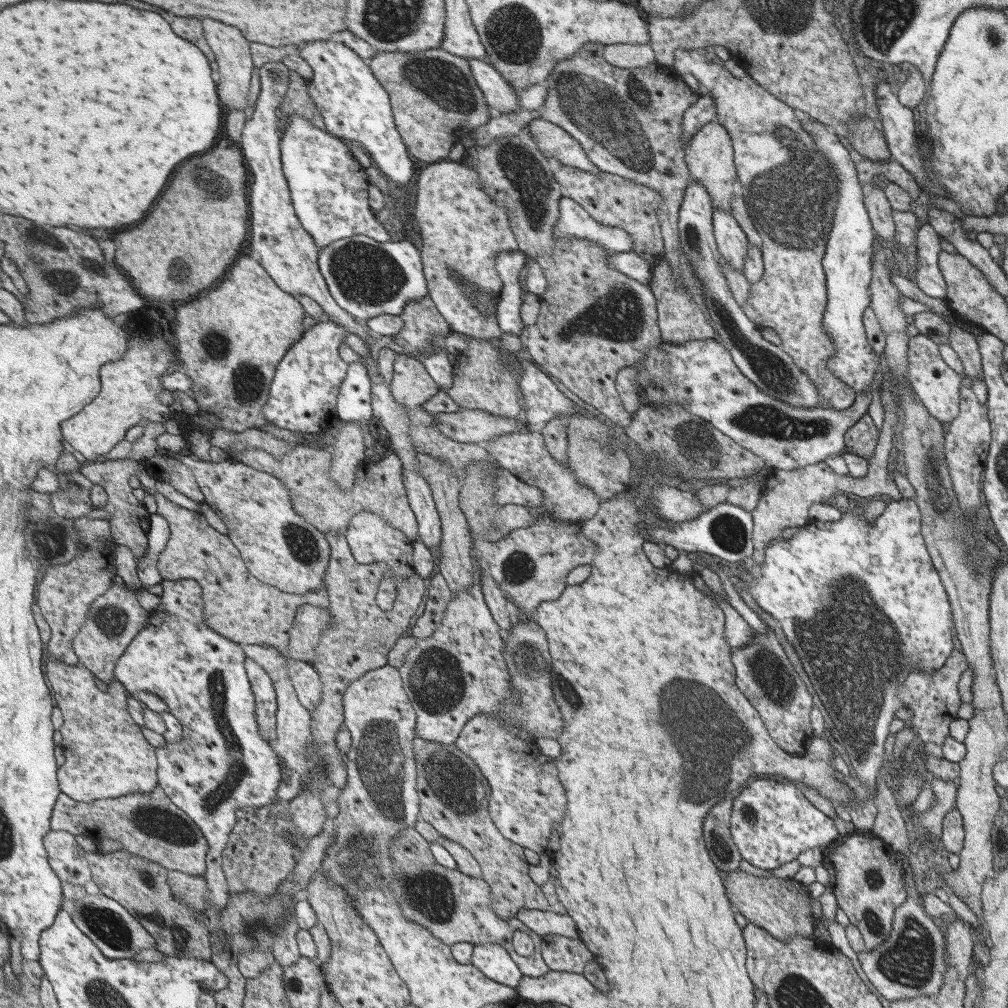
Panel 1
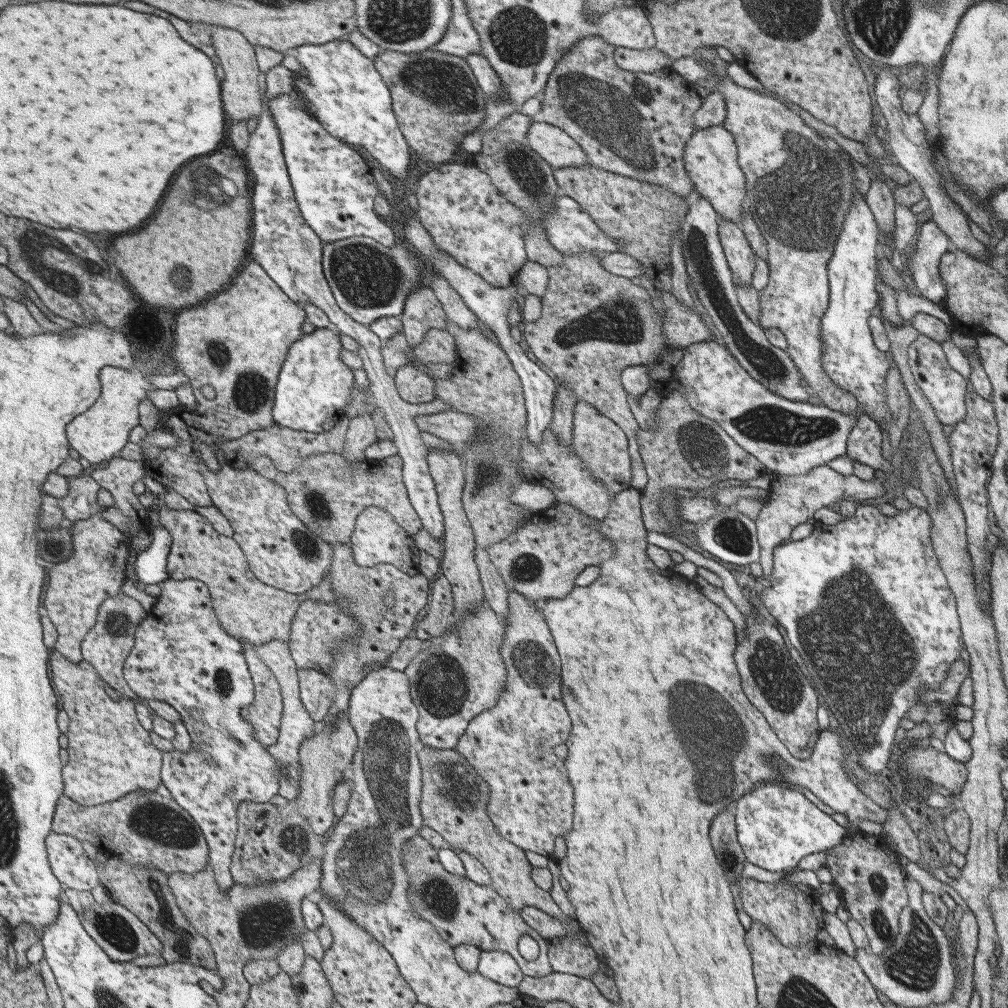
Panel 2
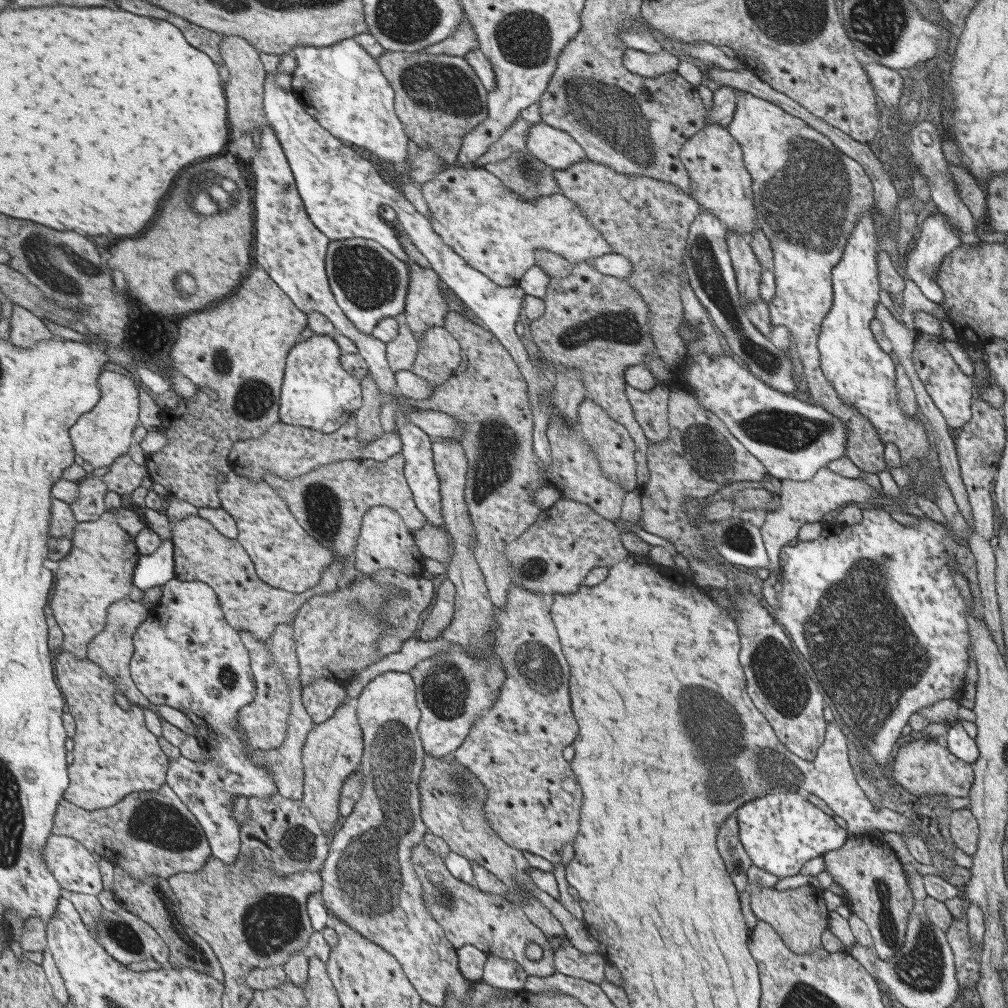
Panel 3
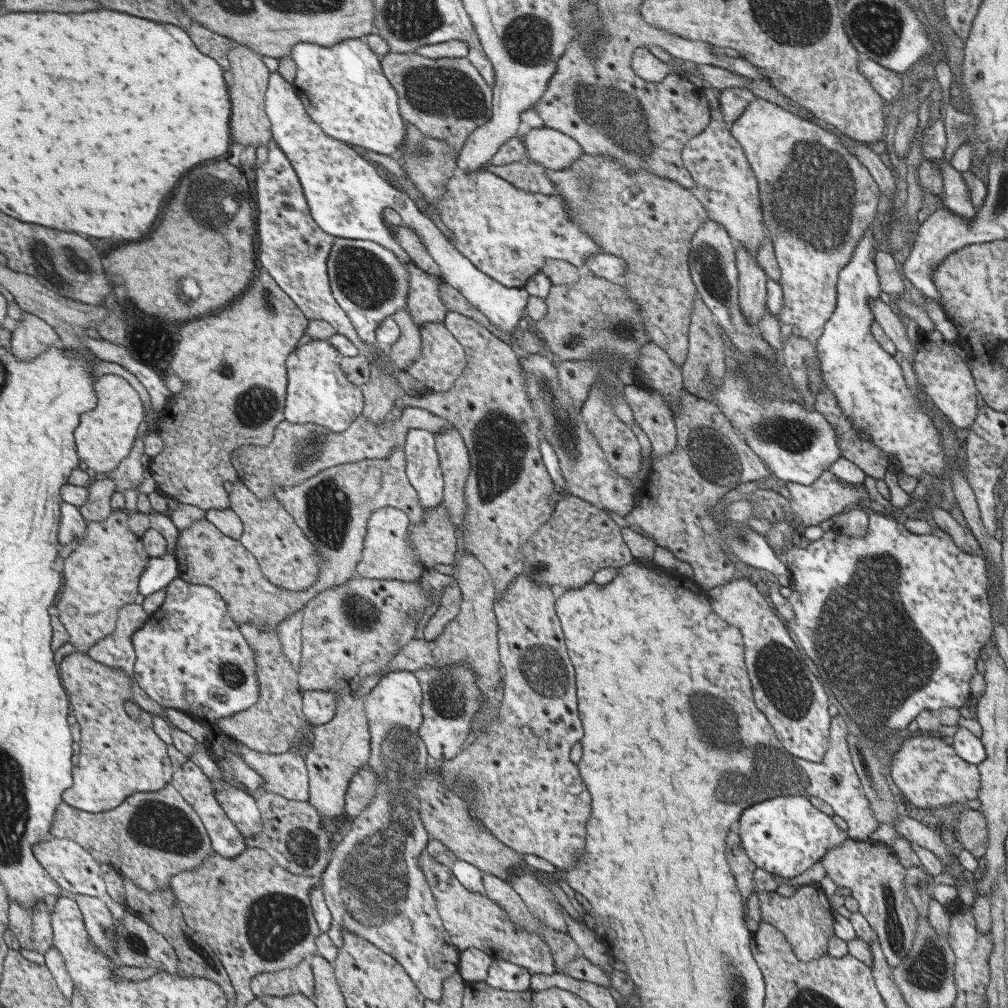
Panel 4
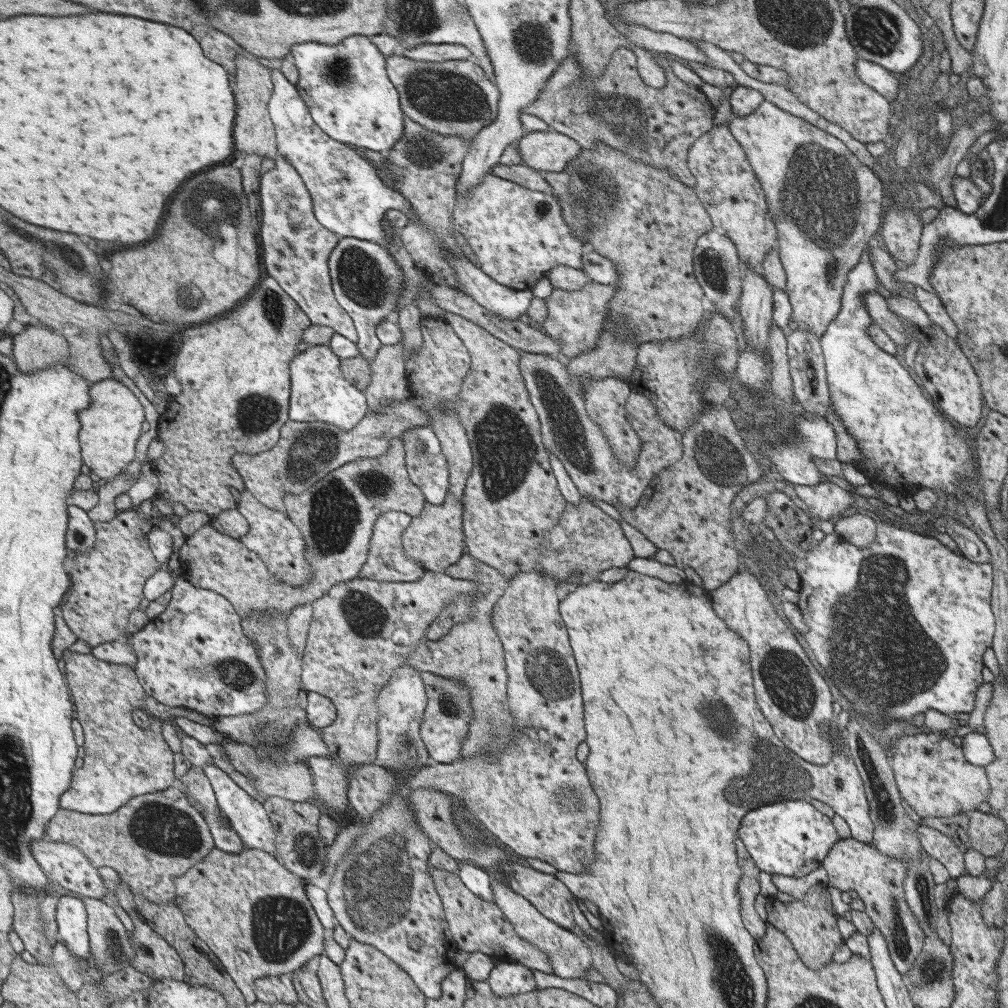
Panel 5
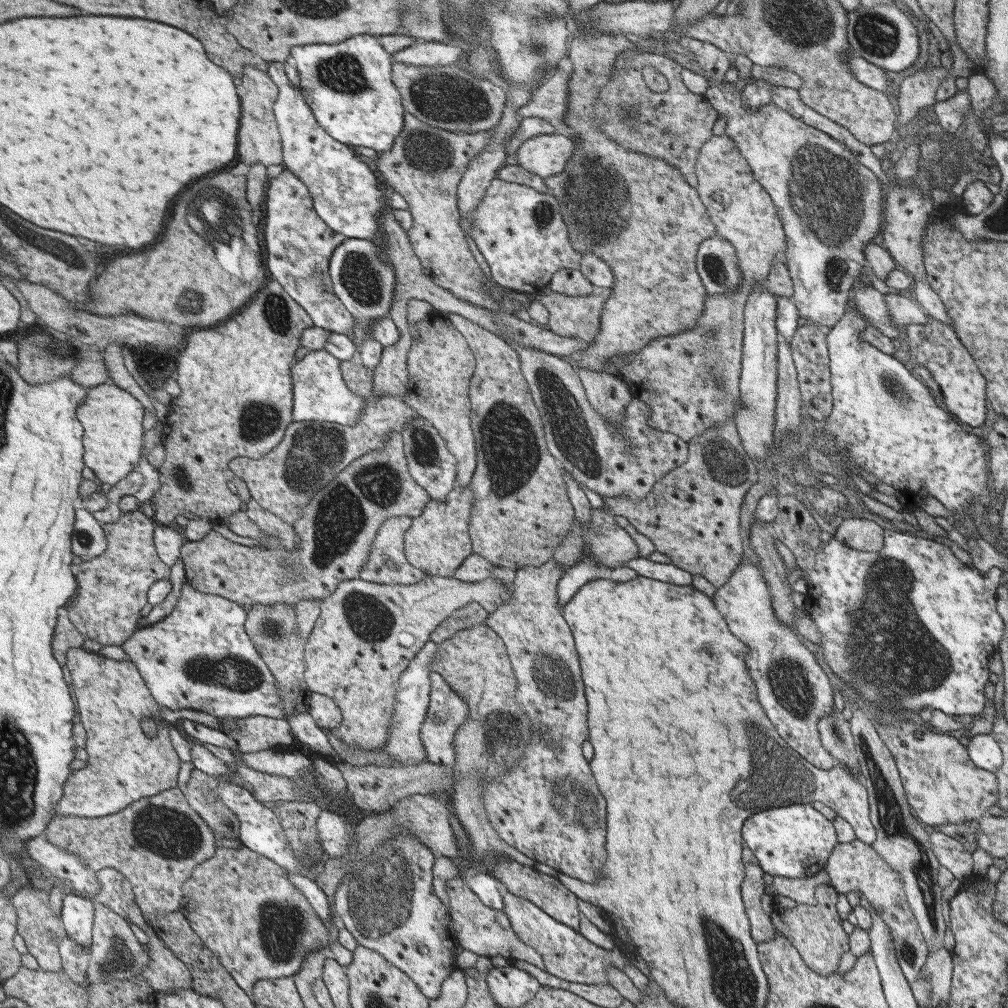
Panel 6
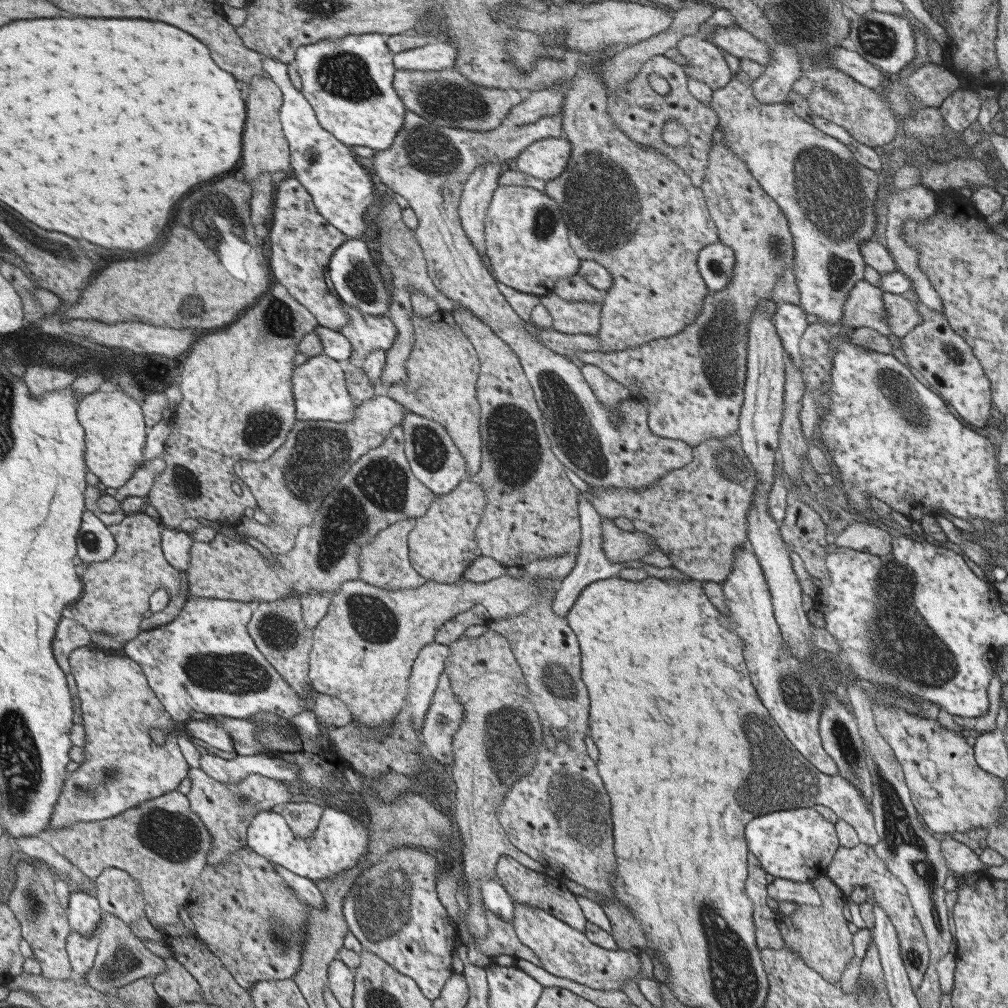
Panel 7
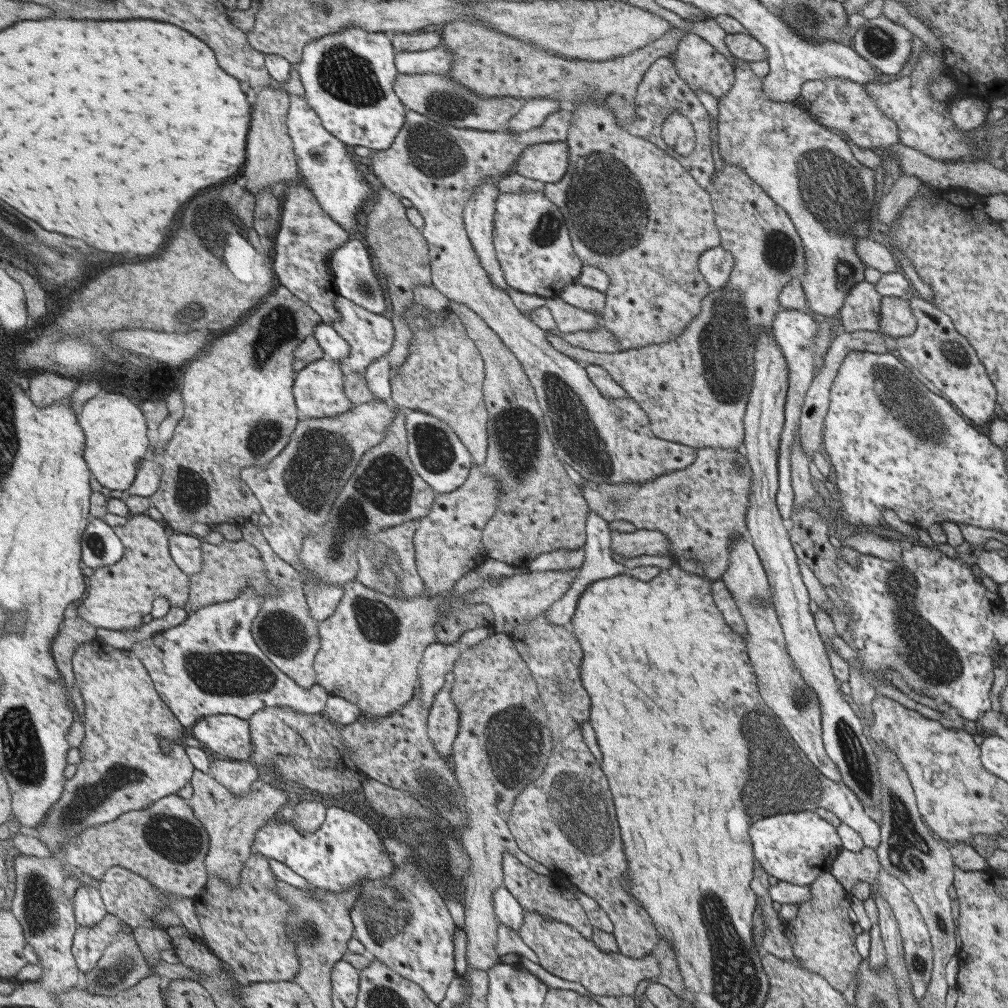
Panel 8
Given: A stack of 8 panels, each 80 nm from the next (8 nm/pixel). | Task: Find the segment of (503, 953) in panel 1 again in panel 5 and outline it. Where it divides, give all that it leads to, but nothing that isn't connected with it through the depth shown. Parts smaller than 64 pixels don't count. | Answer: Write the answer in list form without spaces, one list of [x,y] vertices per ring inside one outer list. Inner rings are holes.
[[[499,963],[490,970],[485,981],[497,995],[523,994],[536,988],[532,971],[517,963]]]

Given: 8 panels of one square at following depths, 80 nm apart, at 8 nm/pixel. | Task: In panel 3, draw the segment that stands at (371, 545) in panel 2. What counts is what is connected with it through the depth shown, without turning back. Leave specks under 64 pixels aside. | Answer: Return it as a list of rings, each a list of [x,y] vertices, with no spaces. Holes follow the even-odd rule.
[[[376,506],[365,514],[356,548],[356,568],[367,575],[375,575],[381,568],[397,570],[409,577],[418,577],[423,572],[423,555],[415,546],[412,533],[398,510]]]

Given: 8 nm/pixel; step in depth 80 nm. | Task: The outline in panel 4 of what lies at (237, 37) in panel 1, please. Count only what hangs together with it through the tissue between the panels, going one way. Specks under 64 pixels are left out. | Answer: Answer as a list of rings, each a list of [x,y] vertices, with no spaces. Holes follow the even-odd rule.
[[[234,41],[234,47],[228,55],[232,64],[232,70],[229,72],[231,77],[229,94],[233,100],[234,143],[240,143],[245,148],[249,146],[269,148],[269,143],[274,140],[274,134],[266,112],[266,95],[272,72],[265,66],[261,54],[257,54],[241,42]]]

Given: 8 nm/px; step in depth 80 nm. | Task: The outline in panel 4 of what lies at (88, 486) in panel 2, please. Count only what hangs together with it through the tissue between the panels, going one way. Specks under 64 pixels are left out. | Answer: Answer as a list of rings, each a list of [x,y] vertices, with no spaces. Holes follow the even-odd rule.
[[[115,479],[93,480],[89,486],[90,499],[87,504],[79,506],[88,521],[101,522],[107,520],[115,511],[111,504],[113,495],[118,491]]]

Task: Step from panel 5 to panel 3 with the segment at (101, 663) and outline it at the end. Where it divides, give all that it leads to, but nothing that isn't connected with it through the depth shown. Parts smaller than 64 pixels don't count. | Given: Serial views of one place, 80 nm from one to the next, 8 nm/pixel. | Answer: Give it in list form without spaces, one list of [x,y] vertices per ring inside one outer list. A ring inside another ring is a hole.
[[[65,651],[63,654],[59,654],[55,658],[55,667],[56,667],[56,678],[61,683],[61,690],[66,696],[66,702],[69,704],[69,712],[74,717],[74,720],[77,725],[77,730],[73,733],[73,764],[69,766],[69,776],[72,779],[72,784],[69,785],[67,792],[64,794],[64,798],[69,802],[76,804],[81,809],[85,810],[102,810],[103,808],[109,808],[115,806],[117,803],[121,802],[125,797],[128,797],[131,793],[139,793],[140,791],[157,791],[165,783],[168,782],[168,772],[170,767],[170,758],[163,754],[161,750],[161,744],[157,740],[157,736],[152,733],[152,730],[149,730],[148,723],[146,722],[145,712],[140,705],[135,706],[131,712],[125,712],[119,704],[117,704],[116,694],[121,692],[115,684],[114,678],[111,678],[109,674],[105,672],[105,669],[102,666],[99,666],[96,662],[93,662],[89,657],[79,658],[76,657],[73,653]]]

